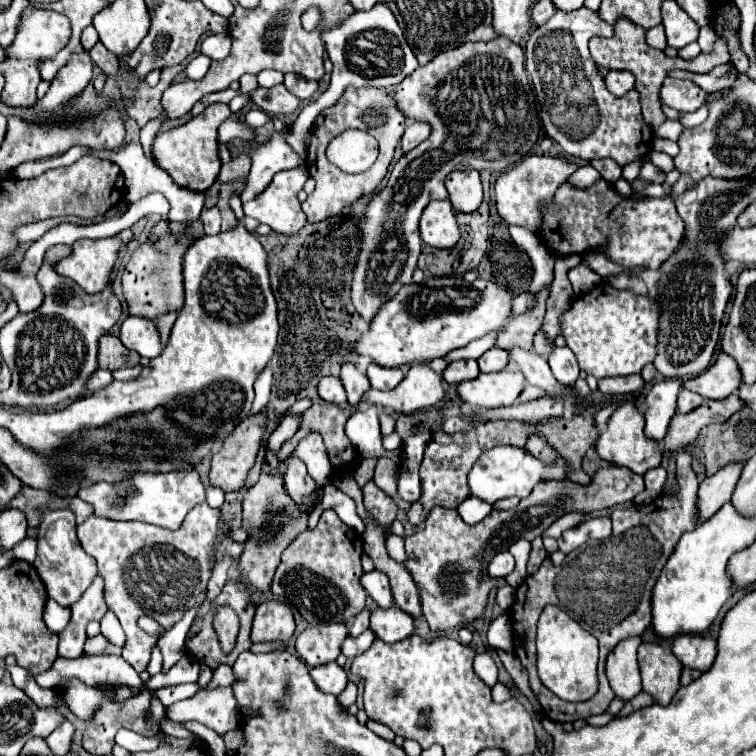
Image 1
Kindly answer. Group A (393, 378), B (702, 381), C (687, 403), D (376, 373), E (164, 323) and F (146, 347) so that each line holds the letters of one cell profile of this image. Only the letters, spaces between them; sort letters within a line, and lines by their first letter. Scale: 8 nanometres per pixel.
A D
B
C
E
F

